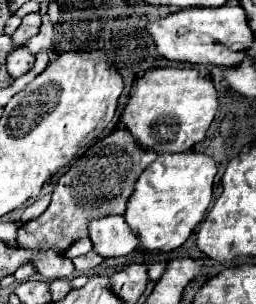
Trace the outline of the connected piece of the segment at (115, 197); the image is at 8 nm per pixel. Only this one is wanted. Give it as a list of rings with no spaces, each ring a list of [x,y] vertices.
[[[117,128],[95,146],[91,146],[59,178],[49,208],[39,218],[25,222],[17,230],[17,246],[47,248],[65,254],[65,250],[75,240],[87,238],[87,224],[91,220],[125,212],[125,204],[131,196],[133,184],[155,158],[155,152],[145,152],[143,148],[139,148],[139,144],[135,144],[135,138],[125,128]]]

